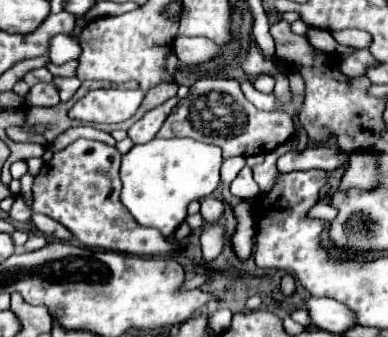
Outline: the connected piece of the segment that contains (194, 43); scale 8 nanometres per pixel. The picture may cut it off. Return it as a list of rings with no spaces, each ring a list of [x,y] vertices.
[[[175,37],[173,51],[179,57],[179,65],[195,65],[203,63],[219,53],[219,47],[203,37]]]

